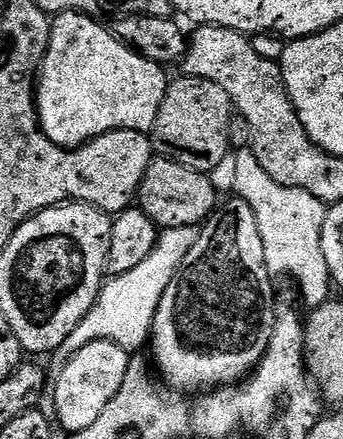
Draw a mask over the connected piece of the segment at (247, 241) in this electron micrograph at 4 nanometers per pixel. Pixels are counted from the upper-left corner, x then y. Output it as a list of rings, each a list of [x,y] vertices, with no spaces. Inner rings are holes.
[[[231,199],[201,225],[196,246],[188,250],[188,258],[184,258],[168,290],[164,290],[164,298],[160,298],[150,331],[148,344],[151,349],[154,347],[153,367],[161,383],[178,394],[202,394],[245,381],[270,348],[276,319],[275,285],[266,268],[263,239],[248,202]]]

